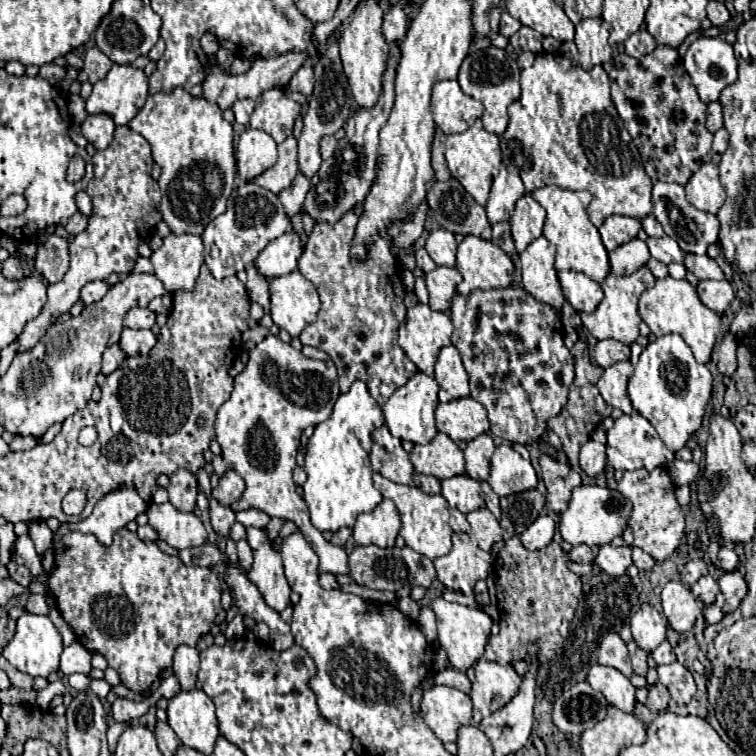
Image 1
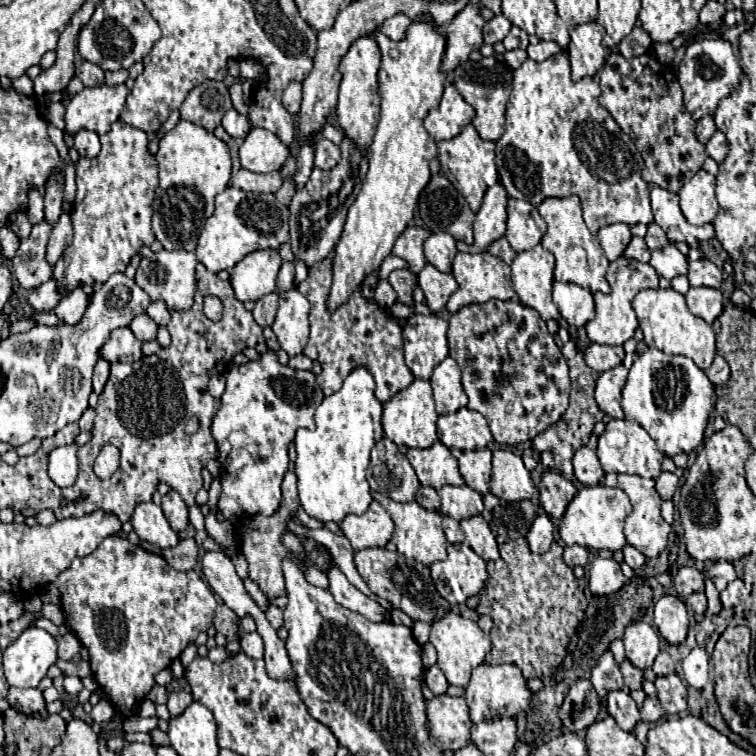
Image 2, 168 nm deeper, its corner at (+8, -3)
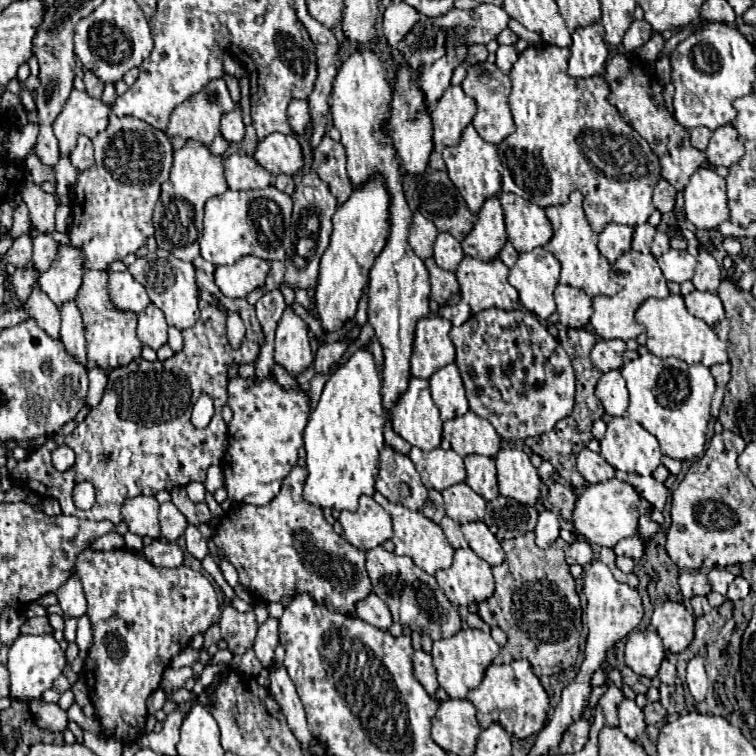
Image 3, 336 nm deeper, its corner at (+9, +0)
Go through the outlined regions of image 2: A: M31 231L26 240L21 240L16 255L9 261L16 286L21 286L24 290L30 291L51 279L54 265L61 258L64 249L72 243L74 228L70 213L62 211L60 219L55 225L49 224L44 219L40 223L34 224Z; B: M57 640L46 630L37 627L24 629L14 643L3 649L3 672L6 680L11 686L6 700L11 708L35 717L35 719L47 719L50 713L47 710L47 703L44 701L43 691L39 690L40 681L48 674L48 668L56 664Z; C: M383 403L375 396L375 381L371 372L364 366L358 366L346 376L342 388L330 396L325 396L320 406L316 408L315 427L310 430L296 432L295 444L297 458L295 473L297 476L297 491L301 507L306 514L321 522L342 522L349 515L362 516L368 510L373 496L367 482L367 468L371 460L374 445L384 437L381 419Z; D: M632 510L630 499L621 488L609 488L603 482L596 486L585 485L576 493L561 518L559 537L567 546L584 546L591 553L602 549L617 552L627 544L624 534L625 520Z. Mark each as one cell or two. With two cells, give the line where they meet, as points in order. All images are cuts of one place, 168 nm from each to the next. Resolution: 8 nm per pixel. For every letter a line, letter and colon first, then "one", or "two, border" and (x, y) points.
A: two, border (53, 225), (44, 252), (45, 260), (52, 267)
B: two, border (11, 687), (25, 687), (38, 687)
C: one
D: one

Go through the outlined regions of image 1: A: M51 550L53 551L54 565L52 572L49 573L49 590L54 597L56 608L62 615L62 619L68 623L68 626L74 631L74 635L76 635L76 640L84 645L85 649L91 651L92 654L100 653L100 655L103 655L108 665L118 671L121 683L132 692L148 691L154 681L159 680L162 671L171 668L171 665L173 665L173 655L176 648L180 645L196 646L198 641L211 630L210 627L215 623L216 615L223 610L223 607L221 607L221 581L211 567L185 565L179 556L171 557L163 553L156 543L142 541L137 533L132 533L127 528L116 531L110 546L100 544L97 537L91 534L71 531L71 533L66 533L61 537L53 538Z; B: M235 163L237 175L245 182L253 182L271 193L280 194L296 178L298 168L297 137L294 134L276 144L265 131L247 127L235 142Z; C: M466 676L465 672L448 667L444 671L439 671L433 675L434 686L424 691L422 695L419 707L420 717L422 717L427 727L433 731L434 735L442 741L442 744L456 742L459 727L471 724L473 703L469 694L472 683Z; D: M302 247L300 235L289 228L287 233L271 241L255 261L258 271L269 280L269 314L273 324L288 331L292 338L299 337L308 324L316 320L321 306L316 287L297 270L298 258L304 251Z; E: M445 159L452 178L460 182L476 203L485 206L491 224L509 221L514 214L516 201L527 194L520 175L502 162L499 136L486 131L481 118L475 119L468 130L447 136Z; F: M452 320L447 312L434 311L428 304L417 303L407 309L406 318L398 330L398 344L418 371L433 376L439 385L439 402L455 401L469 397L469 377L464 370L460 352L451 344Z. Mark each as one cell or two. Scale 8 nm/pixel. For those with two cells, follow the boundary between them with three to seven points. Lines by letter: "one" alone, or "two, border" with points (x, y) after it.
A: one
B: two, border (277, 144), (277, 158), (275, 162), (261, 172), (253, 181)
C: two, border (435, 684), (458, 688), (468, 694)
D: two, border (296, 270), (272, 276), (268, 279)
E: two, border (501, 161), (491, 180), (485, 205)
F: two, border (451, 344), (447, 344), (437, 353), (434, 361), (434, 375)

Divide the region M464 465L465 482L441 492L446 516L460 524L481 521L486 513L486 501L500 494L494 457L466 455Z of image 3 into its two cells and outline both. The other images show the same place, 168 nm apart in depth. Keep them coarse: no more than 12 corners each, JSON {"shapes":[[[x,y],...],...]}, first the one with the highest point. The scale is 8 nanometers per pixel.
{"shapes":[[[464,457],[465,483],[486,501],[500,493],[494,457]],[[467,483],[441,492],[446,516],[481,521],[486,499]]]}

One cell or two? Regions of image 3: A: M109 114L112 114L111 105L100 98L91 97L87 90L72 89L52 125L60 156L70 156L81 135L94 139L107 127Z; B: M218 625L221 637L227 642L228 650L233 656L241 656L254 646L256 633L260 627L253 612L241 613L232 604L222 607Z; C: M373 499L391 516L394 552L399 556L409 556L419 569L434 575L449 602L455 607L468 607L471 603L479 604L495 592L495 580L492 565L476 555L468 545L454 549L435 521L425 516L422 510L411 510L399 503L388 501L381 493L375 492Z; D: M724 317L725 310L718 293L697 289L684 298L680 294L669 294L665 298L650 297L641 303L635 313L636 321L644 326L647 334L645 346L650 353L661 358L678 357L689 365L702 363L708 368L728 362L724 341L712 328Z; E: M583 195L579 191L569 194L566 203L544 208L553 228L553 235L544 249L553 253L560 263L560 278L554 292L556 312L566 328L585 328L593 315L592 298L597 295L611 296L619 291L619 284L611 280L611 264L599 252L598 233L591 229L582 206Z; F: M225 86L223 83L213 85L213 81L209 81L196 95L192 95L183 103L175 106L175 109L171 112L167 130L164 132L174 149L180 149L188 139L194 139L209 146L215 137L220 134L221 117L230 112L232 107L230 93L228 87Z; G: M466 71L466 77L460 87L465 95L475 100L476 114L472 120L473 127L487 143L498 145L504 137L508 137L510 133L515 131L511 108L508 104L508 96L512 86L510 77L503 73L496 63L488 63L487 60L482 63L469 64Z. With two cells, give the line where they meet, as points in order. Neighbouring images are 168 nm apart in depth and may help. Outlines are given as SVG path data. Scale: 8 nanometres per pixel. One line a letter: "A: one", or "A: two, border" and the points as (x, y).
A: one
B: one
C: two, border (454, 549), (451, 563), (446, 568), (439, 569), (434, 576)
D: two, border (684, 298), (685, 307), (692, 314), (702, 318), (711, 326)
E: two, border (558, 284), (569, 284), (580, 288), (591, 298)
F: one
G: one

